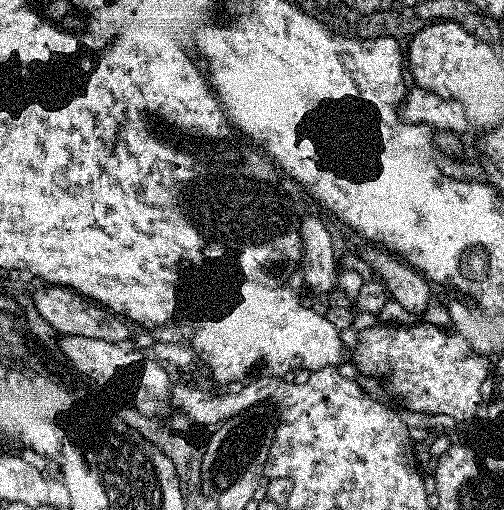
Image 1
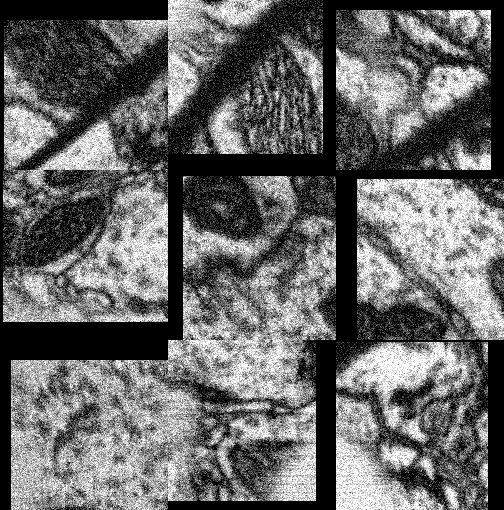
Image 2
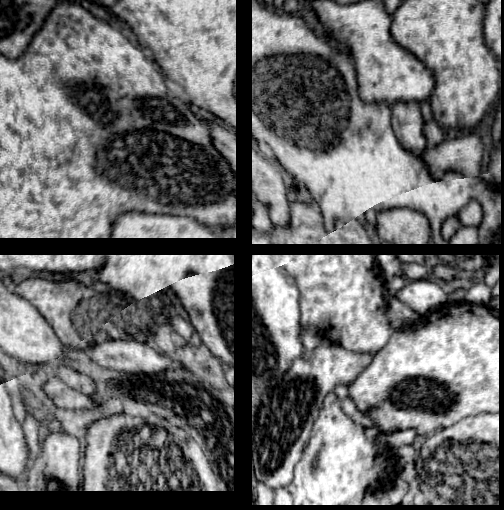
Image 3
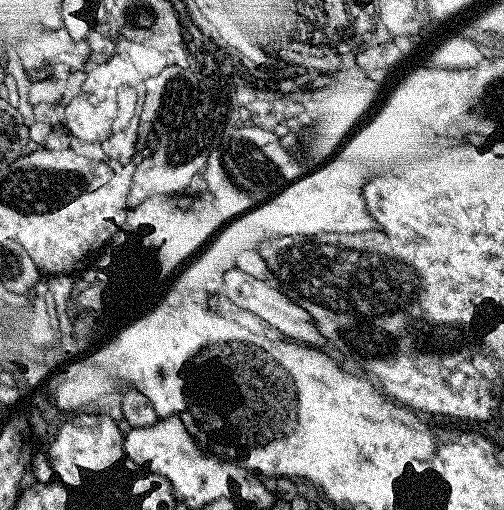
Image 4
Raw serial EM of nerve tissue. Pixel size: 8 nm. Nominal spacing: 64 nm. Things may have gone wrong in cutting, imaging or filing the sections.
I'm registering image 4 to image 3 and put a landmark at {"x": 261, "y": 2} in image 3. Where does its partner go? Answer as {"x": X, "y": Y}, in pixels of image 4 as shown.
{"x": 307, "y": 485}

